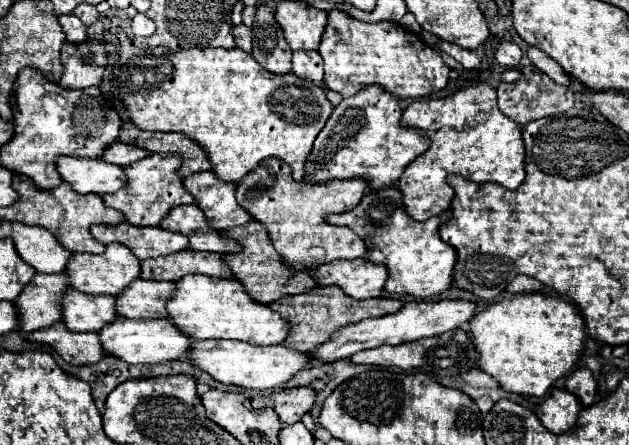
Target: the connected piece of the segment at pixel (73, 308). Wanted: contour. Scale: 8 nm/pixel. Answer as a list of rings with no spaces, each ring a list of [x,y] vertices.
[[[66,289],[62,295],[62,321],[70,331],[100,331],[118,315],[112,295],[84,295],[76,289]]]

